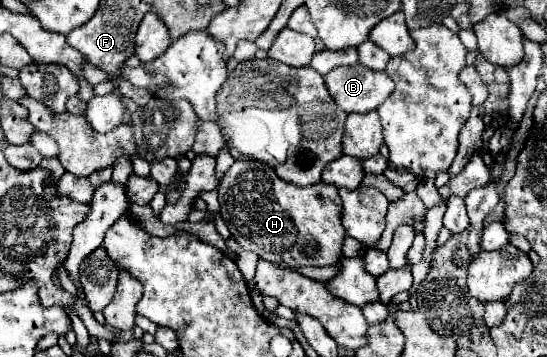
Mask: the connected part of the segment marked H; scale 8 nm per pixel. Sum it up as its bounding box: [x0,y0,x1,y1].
[218,161,344,267]

